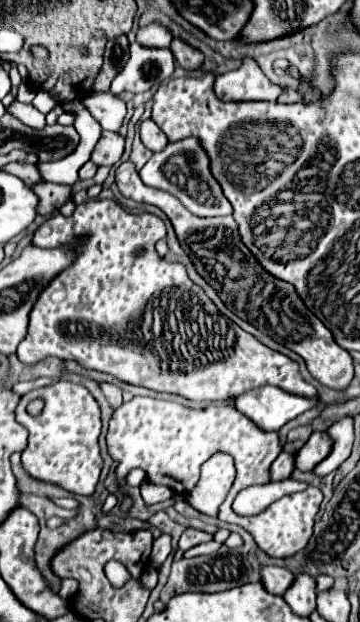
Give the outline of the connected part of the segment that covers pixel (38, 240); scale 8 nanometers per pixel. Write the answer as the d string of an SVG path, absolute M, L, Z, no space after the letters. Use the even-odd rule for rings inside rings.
M89 199L77 205L71 217L55 213L51 219L47 219L35 231L31 243L41 249L71 245L75 249L75 261L39 293L39 299L29 313L27 337L17 349L19 361L25 365L35 365L45 357L73 359L87 369L97 369L121 381L157 392L183 395L191 401L225 401L249 391L253 385L275 385L291 393L317 397L315 387L303 381L295 361L279 351L269 349L229 317L219 313L205 291L187 277L183 263L169 263L157 255L155 241L161 237L165 237L165 223L159 217L149 213L127 213L113 199ZM137 247L145 247L141 259L135 257ZM225 343L233 343L227 357ZM165 365L169 365L171 371L163 371Z

